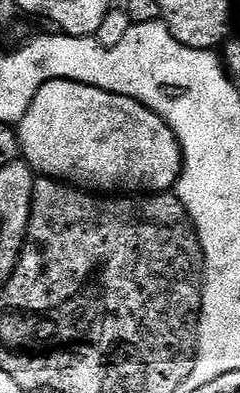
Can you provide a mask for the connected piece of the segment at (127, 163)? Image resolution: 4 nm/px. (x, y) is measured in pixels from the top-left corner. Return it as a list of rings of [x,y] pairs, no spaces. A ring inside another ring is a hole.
[[[58,79],[57,81],[49,81],[45,85],[41,85],[41,89],[37,93],[37,97],[33,97],[25,117],[19,120],[17,130],[19,132],[22,158],[30,163],[40,176],[58,179],[92,193],[167,193],[178,183],[179,174],[183,171],[183,151],[179,147],[179,142],[173,133],[173,129],[169,129],[169,125],[160,115],[153,113],[135,99],[130,99],[117,93],[109,93],[105,89],[97,89],[77,81]]]

